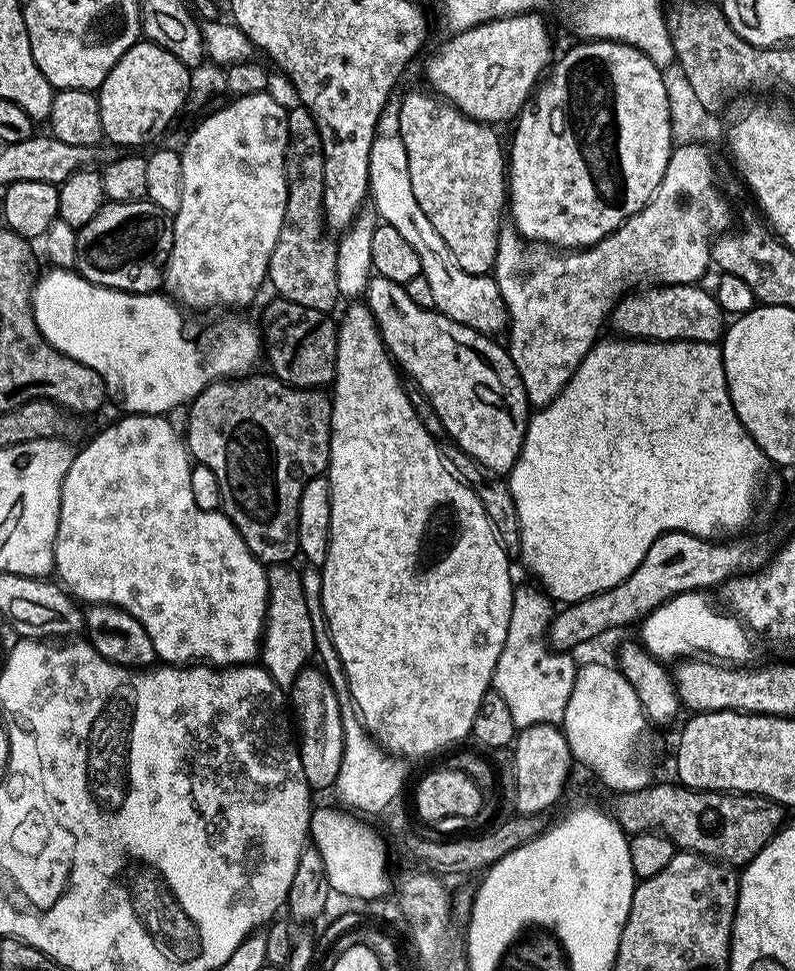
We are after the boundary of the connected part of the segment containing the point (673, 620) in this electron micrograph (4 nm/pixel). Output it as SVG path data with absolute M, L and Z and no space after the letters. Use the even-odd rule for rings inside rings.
M687 592L659 604L649 616L644 617L638 637L644 651L661 662L676 662L699 654L732 666L747 665L751 661L748 659L752 656L753 640L749 629L735 615L719 612L706 597L704 592Z

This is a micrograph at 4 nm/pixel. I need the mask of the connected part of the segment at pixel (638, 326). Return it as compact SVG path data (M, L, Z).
M699 283L666 284L663 286L648 286L635 294L625 294L616 302L616 307L610 313L610 324L617 328L621 337L629 340L693 340L716 344L726 331L726 314L718 306L715 295L708 292Z

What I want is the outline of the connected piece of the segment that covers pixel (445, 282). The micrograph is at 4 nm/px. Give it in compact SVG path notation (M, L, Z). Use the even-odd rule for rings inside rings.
M377 135L370 150L368 191L375 215L383 223L394 226L394 230L398 230L398 234L402 234L402 238L406 238L406 242L410 242L411 248L417 252L418 262L422 262L420 275L426 278L426 282L430 282L430 295L434 298L435 311L462 326L470 326L481 334L503 333L510 321L506 302L502 302L502 290L498 290L491 275L479 276L462 270L454 254L450 254L450 246L442 242L442 234L434 230L422 206L418 206L418 198L414 198L414 186L410 186L406 146L400 141L399 135Z

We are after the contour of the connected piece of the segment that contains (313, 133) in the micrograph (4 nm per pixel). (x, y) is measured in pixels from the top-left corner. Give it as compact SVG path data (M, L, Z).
M303 106L289 107L288 114L288 147L284 149L284 177L288 187L288 201L286 214L282 222L282 230L274 242L274 254L270 254L268 263L267 283L277 297L290 302L298 302L298 306L310 306L310 310L331 313L336 300L341 299L336 277L336 245L335 239L327 236L326 221L324 219L324 179L326 166L324 165L324 151L322 138L318 134L318 126L314 126L314 118Z

